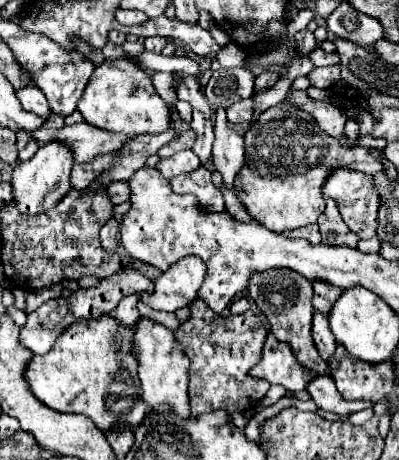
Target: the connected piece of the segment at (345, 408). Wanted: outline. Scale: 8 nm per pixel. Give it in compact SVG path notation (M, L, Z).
M327 374L313 378L307 384L305 390L311 396L311 400L325 412L335 412L335 414L347 416L347 414L353 414L353 412L359 412L359 410L365 410L365 408L373 406L371 402L349 402L349 400L343 400L343 396L339 396L331 376L327 376Z

